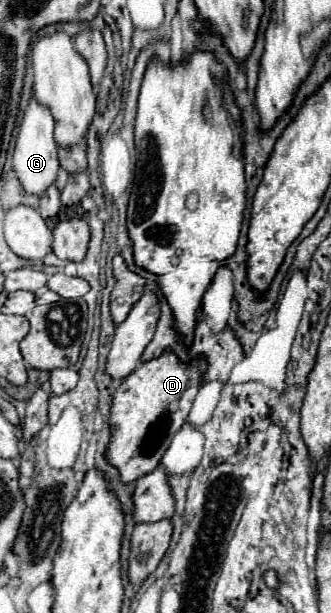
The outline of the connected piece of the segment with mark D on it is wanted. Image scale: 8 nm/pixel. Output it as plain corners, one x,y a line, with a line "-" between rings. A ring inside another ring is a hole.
165,350
161,356
143,362
143,366
121,380
111,406
109,424
113,436
107,458
119,468
123,482
135,482
159,466
171,438
189,416
205,370
207,360
195,358
191,362
181,362
175,352

